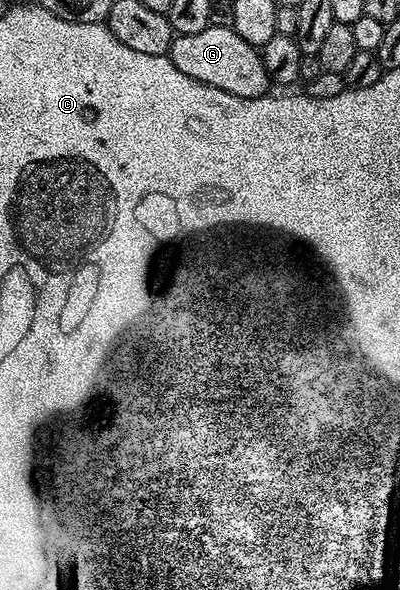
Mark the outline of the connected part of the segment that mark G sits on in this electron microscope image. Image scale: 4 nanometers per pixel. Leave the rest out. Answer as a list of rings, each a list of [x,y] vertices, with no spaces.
[[[210,25],[203,28],[203,32],[176,35],[167,57],[179,72],[183,72],[183,76],[191,76],[191,80],[199,80],[211,88],[223,88],[223,92],[231,92],[231,96],[259,98],[271,86],[260,49],[247,44],[247,40],[243,40],[243,36],[235,33],[232,27]]]

